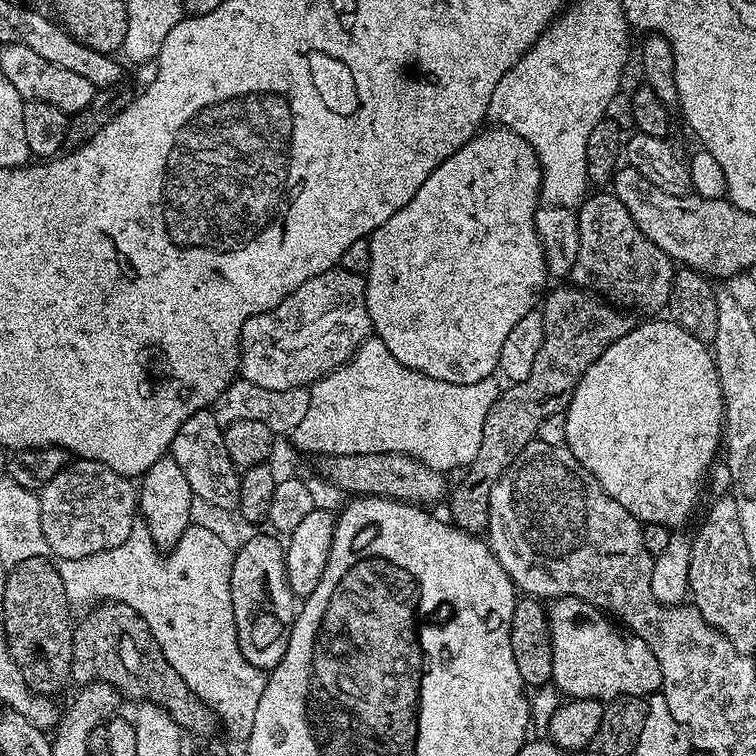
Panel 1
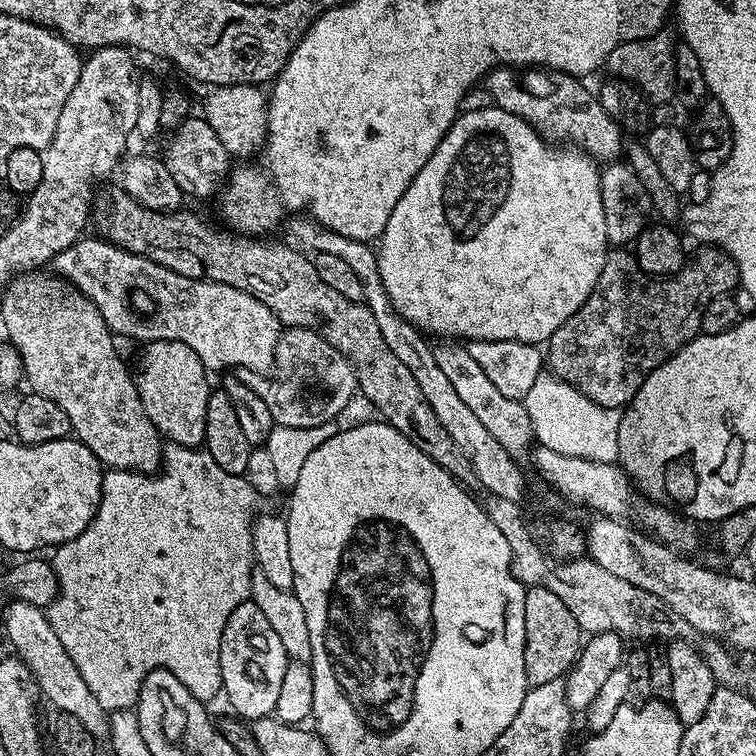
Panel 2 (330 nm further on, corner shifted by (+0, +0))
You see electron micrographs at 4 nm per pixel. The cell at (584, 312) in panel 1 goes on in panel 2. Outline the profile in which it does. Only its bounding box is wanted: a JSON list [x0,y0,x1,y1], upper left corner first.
[546,246,739,409]

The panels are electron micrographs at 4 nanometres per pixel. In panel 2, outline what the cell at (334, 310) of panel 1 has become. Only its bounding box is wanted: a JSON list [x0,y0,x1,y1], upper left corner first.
[54,238,282,374]

